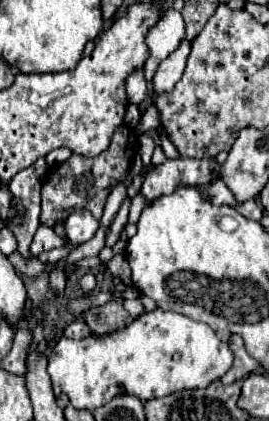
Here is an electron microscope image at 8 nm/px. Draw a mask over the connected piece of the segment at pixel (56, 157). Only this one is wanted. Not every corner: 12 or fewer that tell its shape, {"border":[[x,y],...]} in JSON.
{"border":[[66,147],[55,149],[46,156],[49,165],[63,163],[72,155]]}

